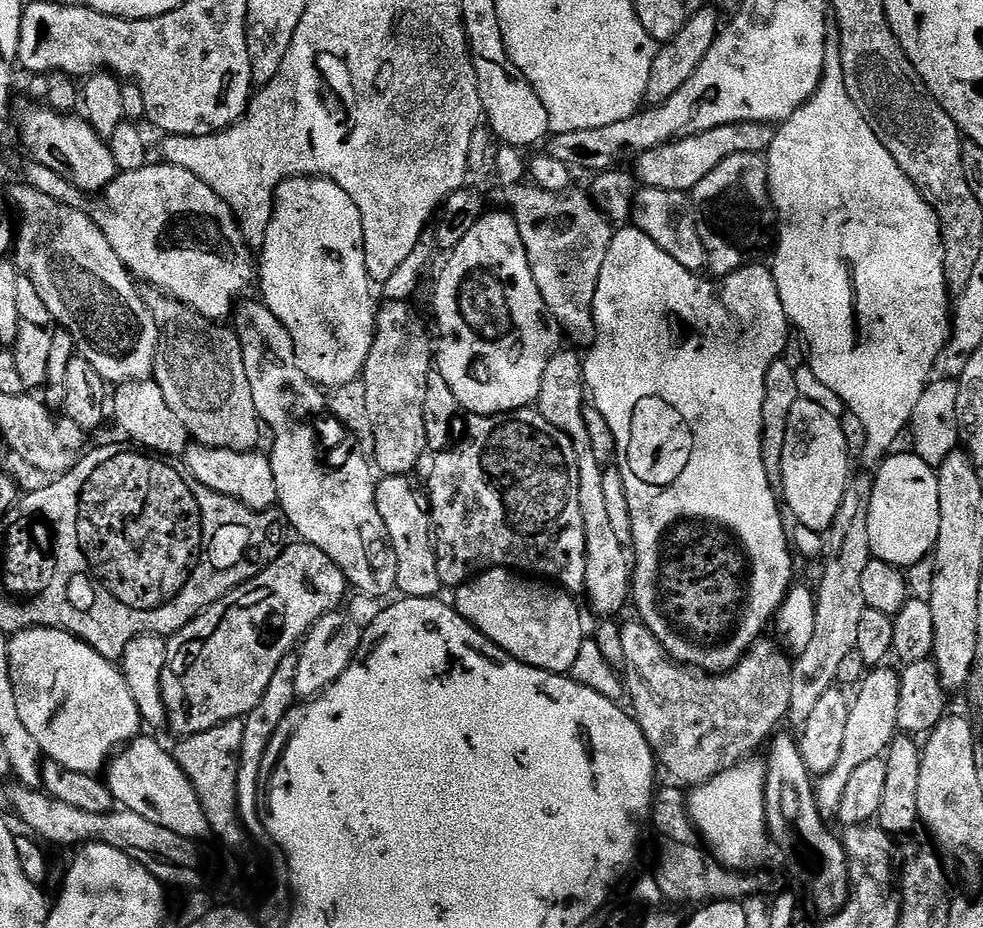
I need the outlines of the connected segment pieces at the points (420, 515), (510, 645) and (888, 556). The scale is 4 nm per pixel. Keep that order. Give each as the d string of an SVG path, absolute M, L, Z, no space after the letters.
M384 476L376 486L376 505L378 514L382 514L382 522L386 522L386 534L398 558L396 592L401 597L436 598L441 595L442 585L432 539L432 518L421 493L420 496L416 493L410 481L408 476Z
M492 568L460 585L455 589L454 596L456 596L456 600L454 599L456 612L462 614L462 618L466 618L466 622L470 622L487 640L494 642L518 662L547 672L571 673L574 658L578 658L578 646L582 646L586 632L584 620L580 617L580 608L572 601L575 599L569 593L559 587L525 578L507 568Z
M911 451L889 455L875 469L870 494L870 550L873 557L901 570L930 556L938 538L937 469Z

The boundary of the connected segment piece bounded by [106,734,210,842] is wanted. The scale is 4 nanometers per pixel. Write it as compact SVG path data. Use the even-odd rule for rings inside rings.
M141 734L135 740L124 745L111 757L107 765L106 783L113 801L121 809L142 814L149 822L166 826L174 834L182 834L188 840L199 841L199 836L208 836L210 829L206 814L198 802L198 794L186 778L182 766L178 766L175 755L168 752L156 740L147 734Z

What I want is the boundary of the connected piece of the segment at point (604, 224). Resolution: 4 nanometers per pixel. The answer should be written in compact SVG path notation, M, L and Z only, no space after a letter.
M523 182L509 187L506 194L526 246L534 282L538 282L549 316L561 333L577 344L573 344L577 349L587 350L596 340L594 294L598 290L598 274L602 274L602 262L606 262L606 250L614 228L596 207L591 195L583 196L576 191L547 192Z

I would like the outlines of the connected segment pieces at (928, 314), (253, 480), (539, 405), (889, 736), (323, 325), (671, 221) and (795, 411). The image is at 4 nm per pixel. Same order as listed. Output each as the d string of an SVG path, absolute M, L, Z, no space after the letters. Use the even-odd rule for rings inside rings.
M830 10L824 16L824 21L826 22L826 43L823 47L822 78L816 87L816 94L810 97L789 120L783 121L776 128L776 137L774 142L770 142L766 153L768 193L772 195L772 207L776 209L779 223L782 225L778 232L778 243L774 248L776 264L771 265L771 270L791 327L795 331L797 328L804 335L807 367L812 368L817 378L829 390L834 390L834 394L838 394L845 409L852 412L854 418L862 422L862 430L866 430L866 444L859 452L858 460L861 460L869 468L868 470L872 470L897 447L895 446L896 439L903 434L907 424L909 427L913 423L918 398L922 398L924 389L933 379L936 361L940 359L940 351L947 346L950 335L950 293L944 273L944 239L940 233L940 220L936 217L933 208L926 202L926 198L916 189L914 182L906 178L902 166L898 166L898 162L890 158L890 150L882 146L878 134L870 130L866 118L862 118L862 110L854 106L854 98L850 98L844 85L844 75L838 68L842 62L842 54L841 28L838 26L837 16ZM799 152L809 152L810 155L817 156L820 160L792 160L792 156L798 155Z
M192 442L182 457L182 464L194 479L202 482L202 486L223 496L234 498L247 508L268 510L277 503L272 461L267 455L258 451L235 452Z
M557 350L546 362L546 371L542 373L542 390L538 390L538 398L535 407L540 416L550 422L562 434L570 438L574 446L574 454L578 462L578 502L582 506L582 526L586 526L586 582L584 583L583 595L588 596L588 604L600 615L600 618L616 618L623 610L624 603L627 605L632 590L632 565L629 549L624 548L618 542L616 533L613 532L612 523L609 523L609 515L605 507L605 495L602 491L602 478L604 468L594 458L594 449L590 447L590 430L586 430L586 418L584 409L586 407L586 385L584 383L584 361L581 353L576 350L564 352Z
M876 666L860 681L851 701L846 718L846 738L842 743L841 757L834 768L815 781L816 805L821 816L836 816L838 802L842 802L842 793L846 790L846 781L853 776L857 766L870 762L870 758L884 756L889 744L898 735L898 690L900 689L900 672L889 666Z
M323 178L284 180L277 186L276 199L272 202L272 217L266 230L266 242L258 256L258 288L259 284L261 292L259 295L262 297L262 303L278 318L278 322L282 322L282 326L286 326L286 330L290 330L290 338L294 342L294 354L298 362L298 370L302 370L302 374L306 374L306 378L310 378L313 386L331 390L361 379L366 366L366 358L370 354L370 346L374 346L378 304L372 301L374 285L368 279L368 271L366 270L362 214L358 210L358 206L354 206L354 198L350 198L350 194L346 194L346 190L342 190L342 186L338 186L332 180Z
M641 187L632 204L631 223L654 241L660 250L666 251L666 254L674 258L680 266L694 273L699 273L707 267L707 252L702 246L697 230L696 207L687 193Z
M809 400L794 402L794 407L790 410L790 418L786 422L786 438L780 455L780 465L784 487L782 500L787 511L788 508L792 511L793 521L796 524L821 534L827 533L828 527L834 522L834 514L838 514L838 506L842 506L842 494L846 494L846 486L850 479L848 459L850 459L850 453L846 446L846 434L842 434L840 417L822 410L818 402Z

